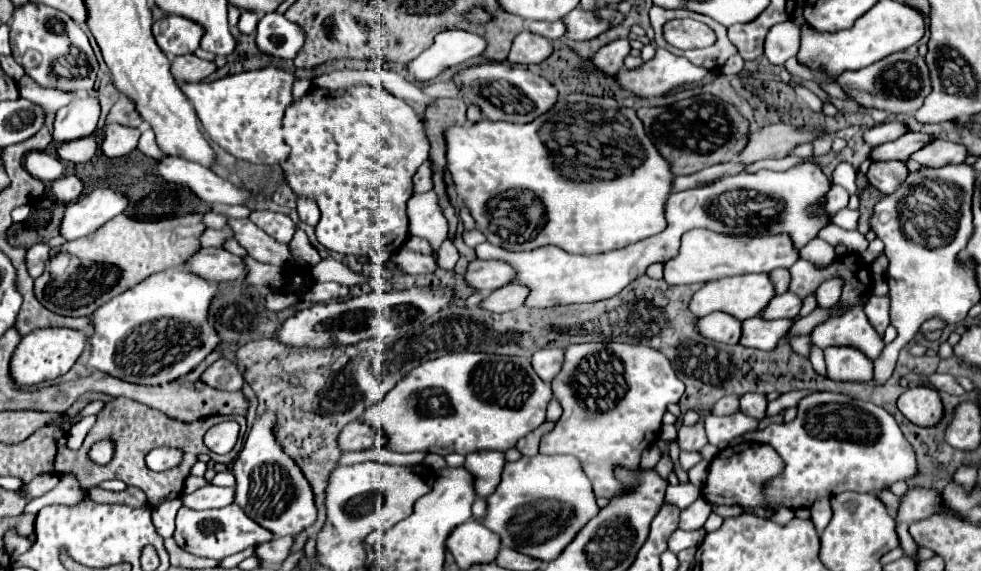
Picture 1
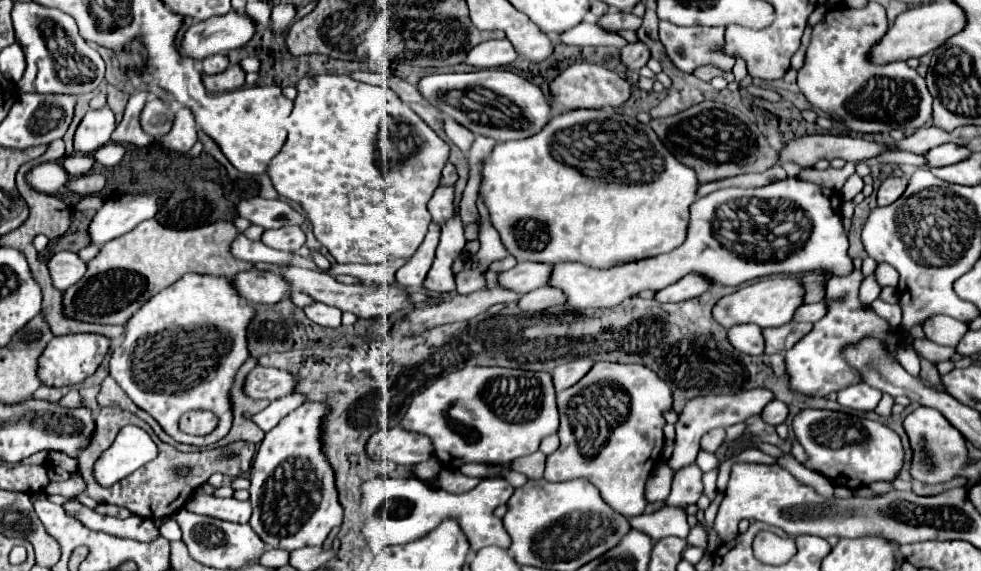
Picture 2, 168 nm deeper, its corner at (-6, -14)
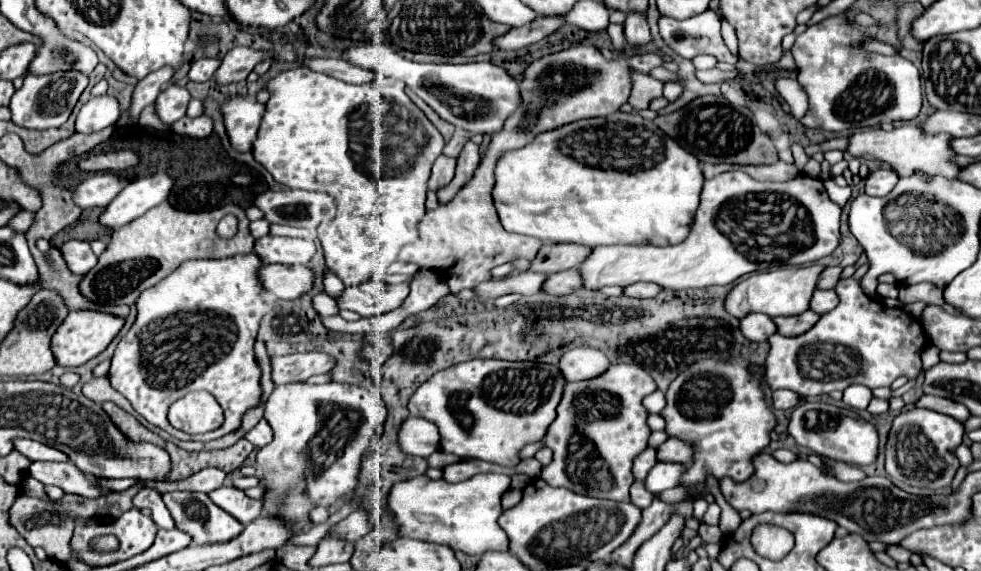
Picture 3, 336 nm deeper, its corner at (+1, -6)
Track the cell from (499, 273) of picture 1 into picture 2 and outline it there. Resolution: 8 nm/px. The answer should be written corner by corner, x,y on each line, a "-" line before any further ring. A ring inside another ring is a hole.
518,262
512,270
500,274
500,284
514,292
532,292
540,286
546,286
552,276
550,264
540,262

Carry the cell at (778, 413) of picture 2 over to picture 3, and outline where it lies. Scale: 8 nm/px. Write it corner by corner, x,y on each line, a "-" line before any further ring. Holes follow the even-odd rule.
775,390
771,402
775,410
791,410
797,404
797,394
791,390

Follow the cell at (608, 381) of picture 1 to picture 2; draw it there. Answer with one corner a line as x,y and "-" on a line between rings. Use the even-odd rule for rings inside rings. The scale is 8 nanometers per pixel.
596,362
592,372
584,376
578,384
568,390
558,392
558,410
560,410
560,448
548,456
544,478
548,482
564,482
584,478
594,484
602,500
624,516
638,516
646,508
644,486
650,472
660,460
664,446
662,428
666,424
662,412
672,408
672,392
666,382
662,382
650,368
642,364
612,364

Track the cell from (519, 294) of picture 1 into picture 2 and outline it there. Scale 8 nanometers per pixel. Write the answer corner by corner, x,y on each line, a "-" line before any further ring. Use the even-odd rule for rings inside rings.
542,286
534,292
528,292
522,296
522,300
518,302
518,306
524,312
542,312
550,306
556,304
564,304
566,302
566,294
560,288
552,288
552,286

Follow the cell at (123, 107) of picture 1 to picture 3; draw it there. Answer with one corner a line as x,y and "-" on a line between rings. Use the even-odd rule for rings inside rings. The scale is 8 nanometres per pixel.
171,84
163,88
163,92
159,92
155,100
155,114
159,116
159,120
163,120
163,124
171,126
173,122
185,116
189,100
191,100
191,94
185,88

